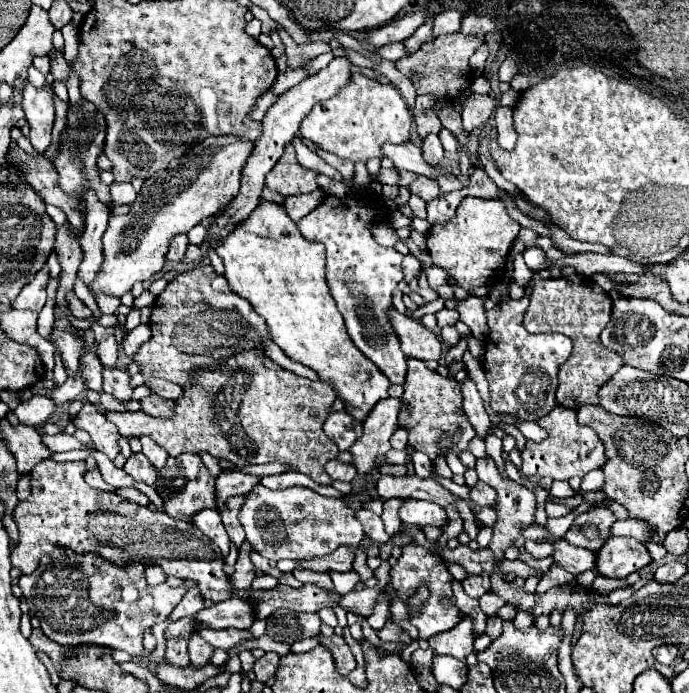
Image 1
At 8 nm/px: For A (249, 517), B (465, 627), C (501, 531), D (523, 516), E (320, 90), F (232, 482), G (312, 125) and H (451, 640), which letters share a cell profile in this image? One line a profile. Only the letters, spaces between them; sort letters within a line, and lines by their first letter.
A
B H
C D
E
F
G

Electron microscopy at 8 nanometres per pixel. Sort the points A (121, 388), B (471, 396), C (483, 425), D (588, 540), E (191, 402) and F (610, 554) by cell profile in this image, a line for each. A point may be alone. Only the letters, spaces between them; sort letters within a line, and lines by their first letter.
A
B C
D
E
F

